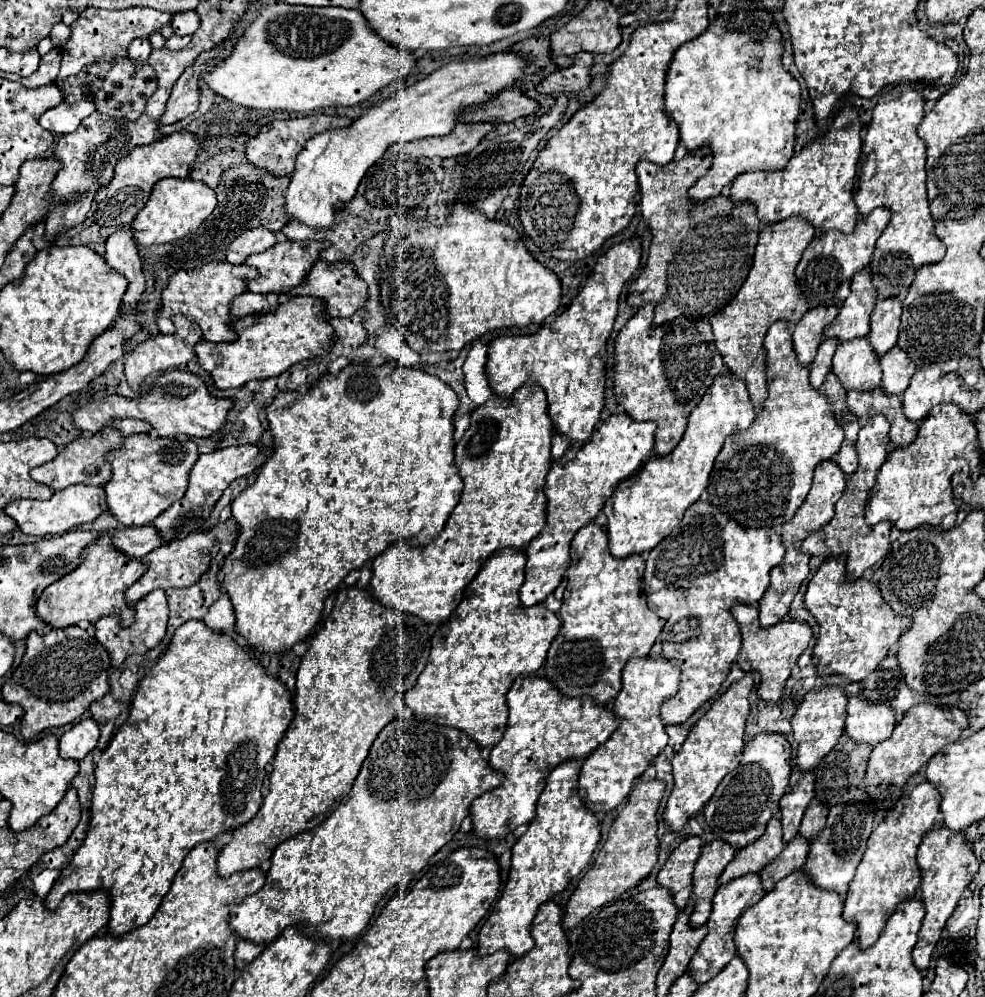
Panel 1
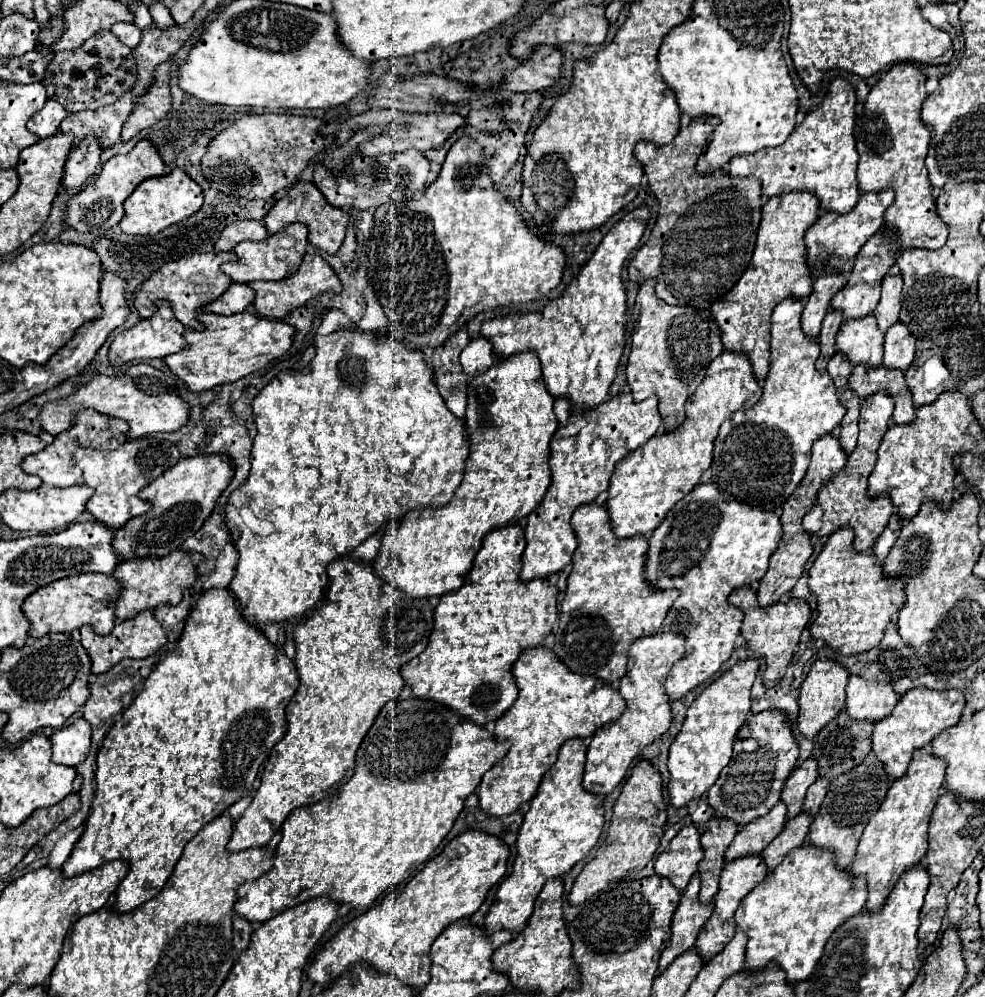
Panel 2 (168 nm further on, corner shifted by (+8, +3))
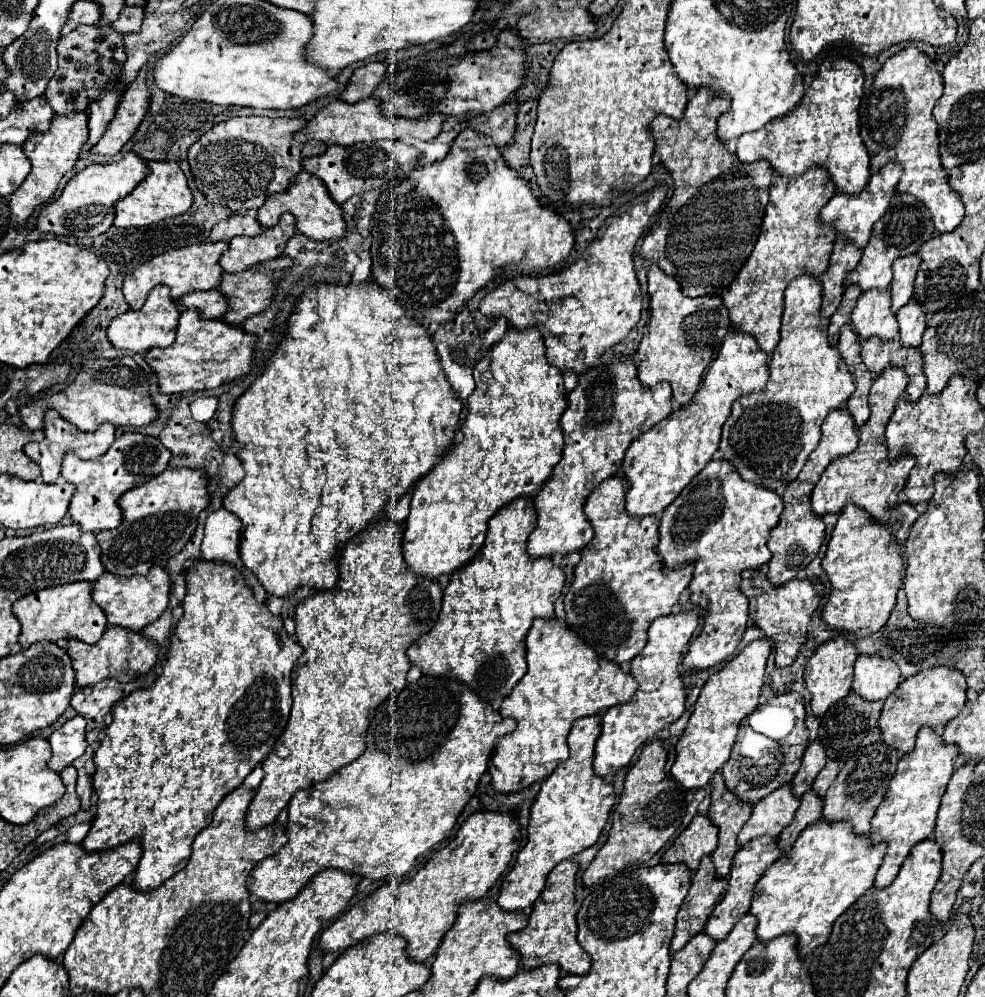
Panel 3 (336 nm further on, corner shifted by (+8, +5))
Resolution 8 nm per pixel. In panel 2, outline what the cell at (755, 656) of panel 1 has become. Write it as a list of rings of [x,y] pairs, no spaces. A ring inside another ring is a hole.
[[[743,586],[743,588],[735,588],[735,592],[731,592],[729,602],[735,604],[737,608],[743,610],[745,618],[743,618],[743,628],[741,634],[747,640],[749,650],[753,650],[757,656],[761,656],[767,662],[767,670],[763,672],[763,680],[765,686],[775,686],[783,676],[785,670],[795,654],[795,648],[799,644],[801,632],[807,626],[809,618],[811,618],[811,608],[805,600],[799,598],[791,598],[789,602],[777,602],[773,606],[761,608],[757,602],[757,590],[751,586]]]

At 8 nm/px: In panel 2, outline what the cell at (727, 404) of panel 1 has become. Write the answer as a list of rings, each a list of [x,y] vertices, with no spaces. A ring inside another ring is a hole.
[[[725,350],[709,364],[705,380],[685,404],[685,422],[671,432],[653,436],[641,448],[617,462],[605,502],[617,538],[629,538],[633,534],[649,536],[661,524],[667,512],[699,484],[703,472],[711,466],[713,442],[723,420],[741,408],[751,408],[761,392],[761,382],[753,376],[753,368],[745,354]]]

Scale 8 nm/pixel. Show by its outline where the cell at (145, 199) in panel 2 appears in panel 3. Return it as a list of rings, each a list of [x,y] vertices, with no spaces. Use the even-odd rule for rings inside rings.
[[[171,160],[149,162],[149,170],[151,170],[151,174],[141,184],[137,184],[137,188],[129,196],[125,196],[121,202],[117,202],[115,222],[113,222],[115,226],[141,228],[141,226],[157,224],[157,222],[171,218],[171,216],[179,216],[191,208],[193,194],[189,190],[187,178],[177,162],[171,162]]]

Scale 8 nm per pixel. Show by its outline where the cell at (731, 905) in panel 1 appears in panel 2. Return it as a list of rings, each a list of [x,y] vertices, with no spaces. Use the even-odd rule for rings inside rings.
[[[761,854],[759,856],[743,856],[741,860],[733,860],[733,864],[727,864],[723,868],[721,882],[719,882],[719,892],[715,894],[715,900],[713,900],[715,910],[713,910],[711,918],[705,922],[705,926],[701,928],[699,938],[695,942],[697,950],[701,952],[701,956],[705,960],[711,960],[715,954],[719,954],[725,948],[725,944],[735,936],[735,932],[737,932],[737,924],[733,920],[735,910],[739,908],[739,902],[743,900],[743,896],[749,894],[755,888],[755,884],[759,884],[765,876],[767,876],[767,868],[765,868],[765,862],[763,862]]]

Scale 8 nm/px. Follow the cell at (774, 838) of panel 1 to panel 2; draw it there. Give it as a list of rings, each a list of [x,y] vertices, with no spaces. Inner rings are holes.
[[[779,802],[773,806],[773,810],[769,814],[749,822],[747,826],[743,826],[737,832],[735,840],[731,842],[731,846],[725,852],[725,862],[731,862],[745,854],[763,852],[763,848],[769,846],[771,840],[781,834],[785,822],[787,822],[787,810],[785,810],[785,804]]]

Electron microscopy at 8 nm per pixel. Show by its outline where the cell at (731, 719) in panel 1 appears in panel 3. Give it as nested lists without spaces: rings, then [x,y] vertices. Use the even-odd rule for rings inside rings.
[[[755,640],[745,646],[731,662],[727,662],[719,672],[715,672],[695,702],[695,710],[687,722],[683,736],[677,742],[677,758],[671,766],[671,776],[685,790],[705,788],[717,770],[729,760],[729,752],[739,732],[739,722],[757,708],[759,690],[763,686],[765,662],[771,652],[769,640]]]

